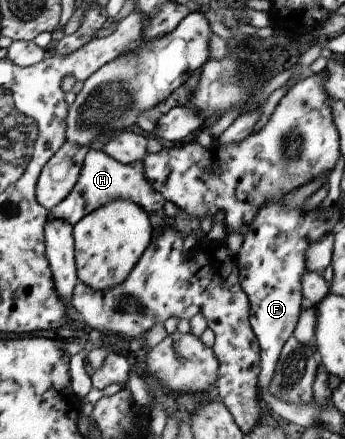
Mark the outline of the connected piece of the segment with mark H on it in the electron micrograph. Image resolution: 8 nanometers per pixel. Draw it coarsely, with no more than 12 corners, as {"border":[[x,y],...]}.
{"border":[[98,145],[50,219],[74,226],[110,201],[144,208],[154,231],[172,223],[146,181],[144,157],[127,165]]}

